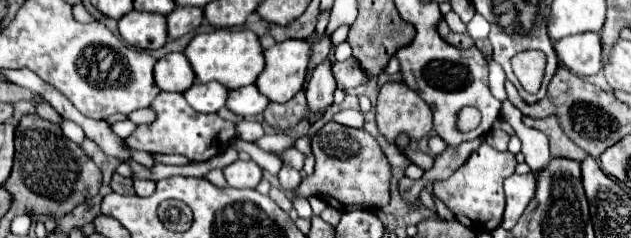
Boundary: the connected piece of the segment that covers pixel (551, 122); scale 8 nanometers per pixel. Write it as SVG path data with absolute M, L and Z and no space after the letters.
M522 117L522 123L526 127L534 127L538 131L546 133L546 137L550 139L550 151L554 157L564 157L564 159L574 159L574 161L584 161L588 157L588 153L584 153L584 149L580 149L566 137L566 133L560 129L556 117L546 117L546 119Z

